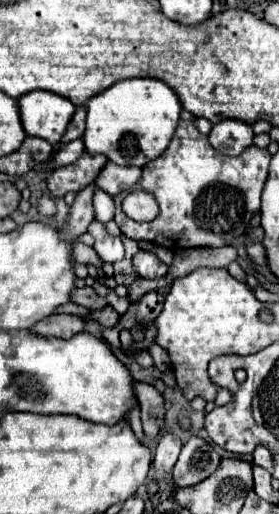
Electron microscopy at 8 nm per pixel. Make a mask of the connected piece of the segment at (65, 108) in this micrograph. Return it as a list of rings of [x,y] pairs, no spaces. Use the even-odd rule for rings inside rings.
[[[29,91],[19,97],[25,133],[57,145],[75,113],[75,105],[51,91]]]

